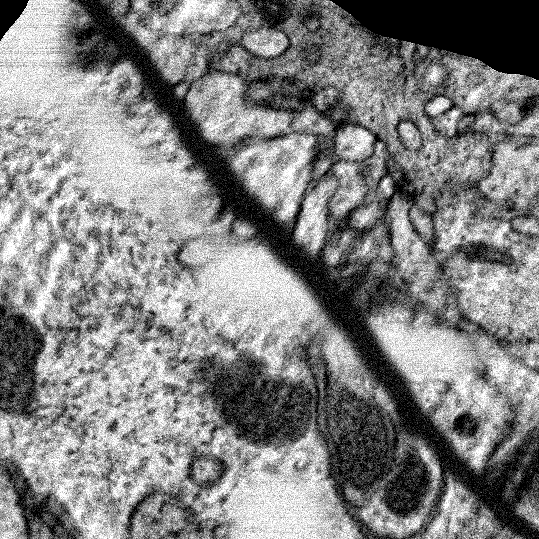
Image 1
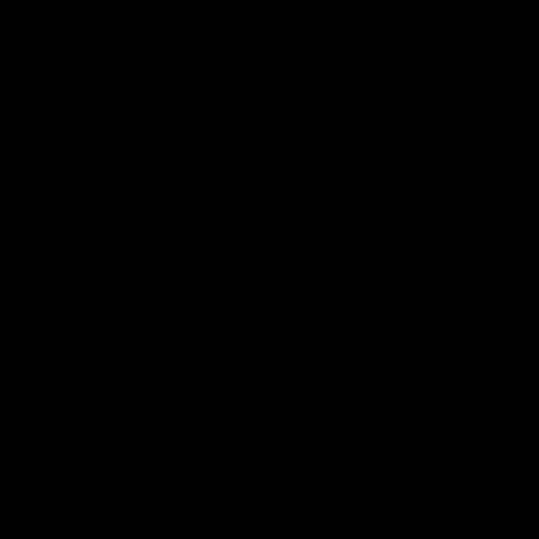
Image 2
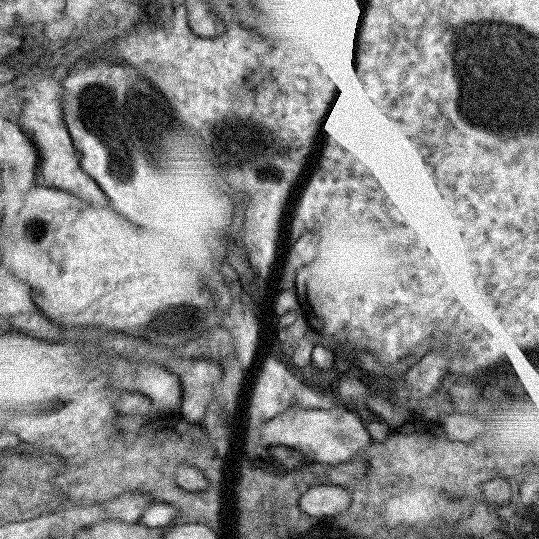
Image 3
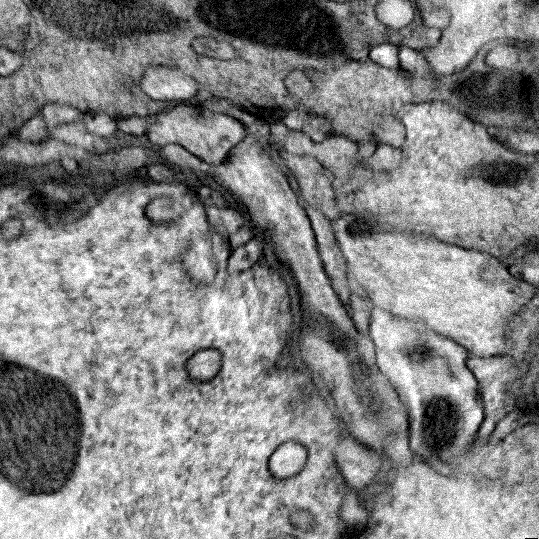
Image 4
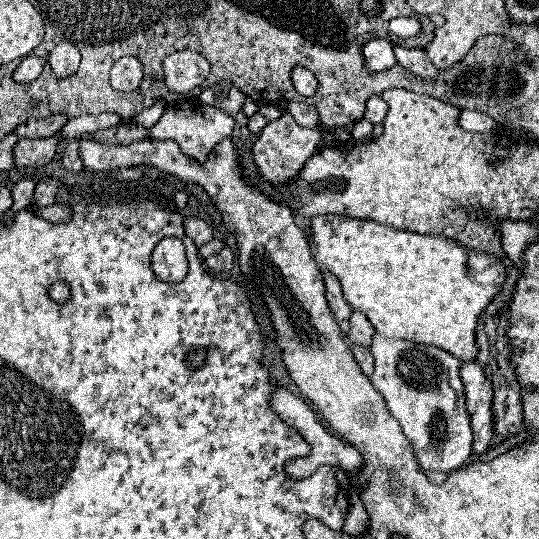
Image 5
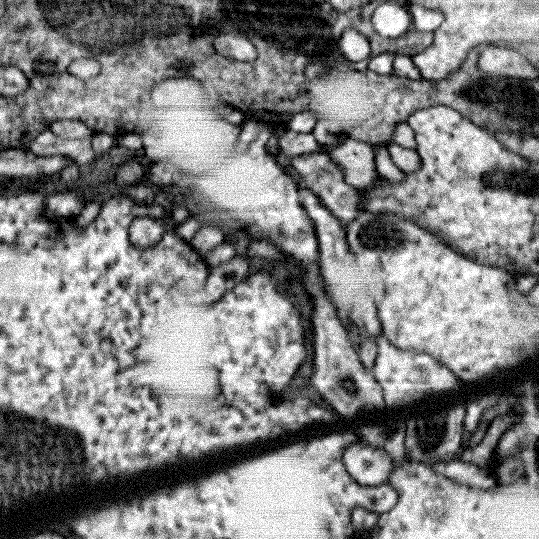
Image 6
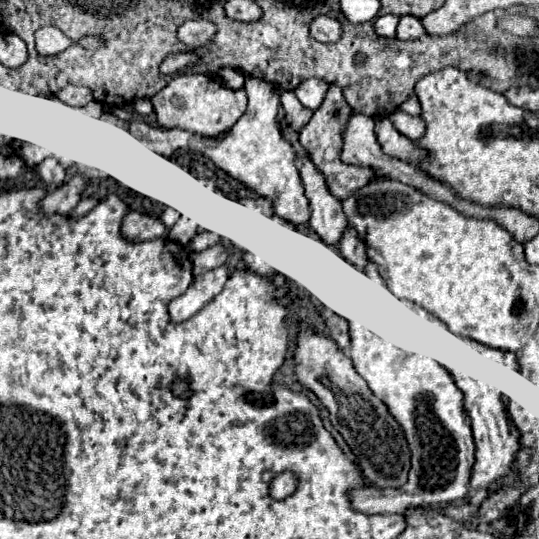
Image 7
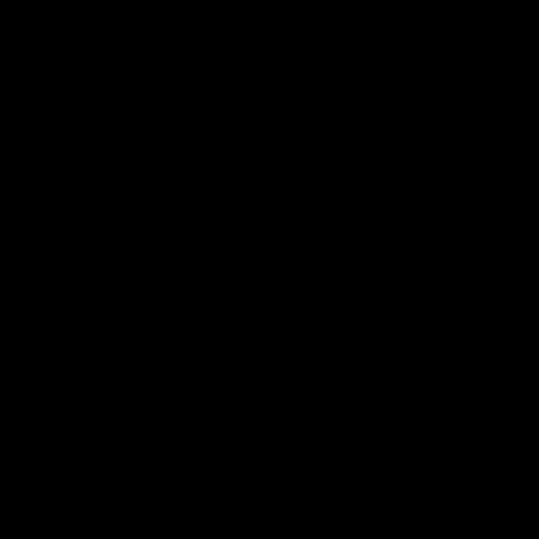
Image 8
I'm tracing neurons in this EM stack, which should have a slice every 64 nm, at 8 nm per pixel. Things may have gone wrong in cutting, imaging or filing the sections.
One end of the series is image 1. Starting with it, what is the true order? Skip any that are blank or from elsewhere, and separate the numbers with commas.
1, 3, 7, 6, 4, 5

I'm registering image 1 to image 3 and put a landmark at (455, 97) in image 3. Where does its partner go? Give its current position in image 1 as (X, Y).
(40, 356)

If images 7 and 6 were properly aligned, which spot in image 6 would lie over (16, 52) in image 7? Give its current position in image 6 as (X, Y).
(9, 79)

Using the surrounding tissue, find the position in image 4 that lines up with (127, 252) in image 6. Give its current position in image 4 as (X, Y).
(144, 229)

